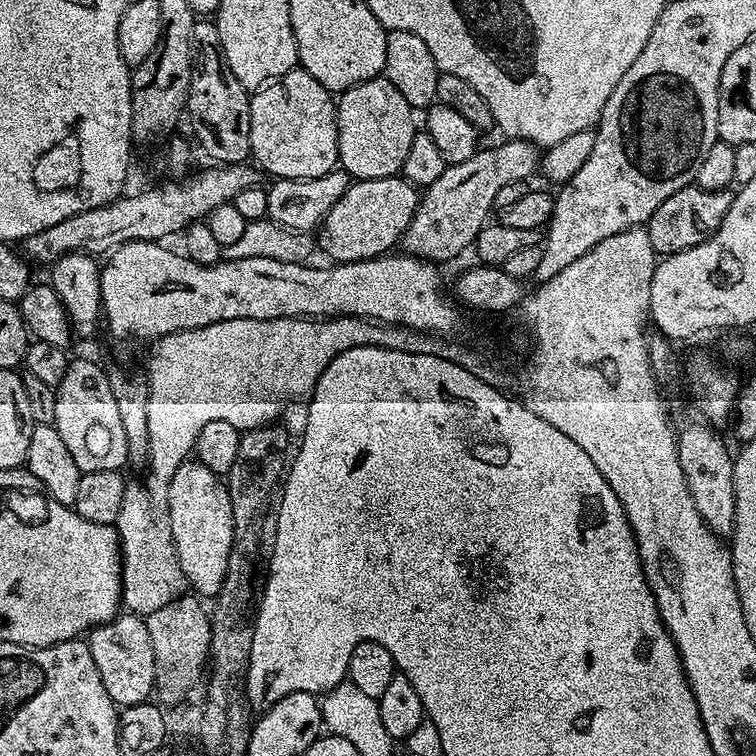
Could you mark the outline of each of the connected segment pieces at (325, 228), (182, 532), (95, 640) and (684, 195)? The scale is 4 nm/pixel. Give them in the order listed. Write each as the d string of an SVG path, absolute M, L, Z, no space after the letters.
M403 175L358 180L349 183L346 194L330 206L324 221L318 226L318 248L329 256L329 261L349 264L359 260L373 260L376 256L391 253L401 243L404 232L420 205L421 193L417 185Z
M185 460L178 470L174 470L174 478L170 482L168 513L172 541L189 589L197 597L215 598L228 573L230 550L234 543L234 514L227 483L206 470L199 460Z
M117 614L113 620L100 624L87 633L86 639L90 646L90 654L94 654L94 662L98 666L98 674L102 674L102 686L106 686L106 694L121 709L139 704L149 703L153 699L156 687L156 664L153 643L147 629L145 617L131 614Z
M689 186L670 194L658 210L647 222L647 230L650 234L650 246L661 257L673 256L687 248L698 246L708 237L715 234L718 226L722 226L722 220L732 205L733 193L725 190L722 192L706 192L702 188Z

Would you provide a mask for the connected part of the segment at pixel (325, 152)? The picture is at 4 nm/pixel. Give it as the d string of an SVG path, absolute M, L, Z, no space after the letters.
M302 67L290 69L285 76L264 85L249 99L251 155L255 163L281 180L318 178L338 164L336 100Z

